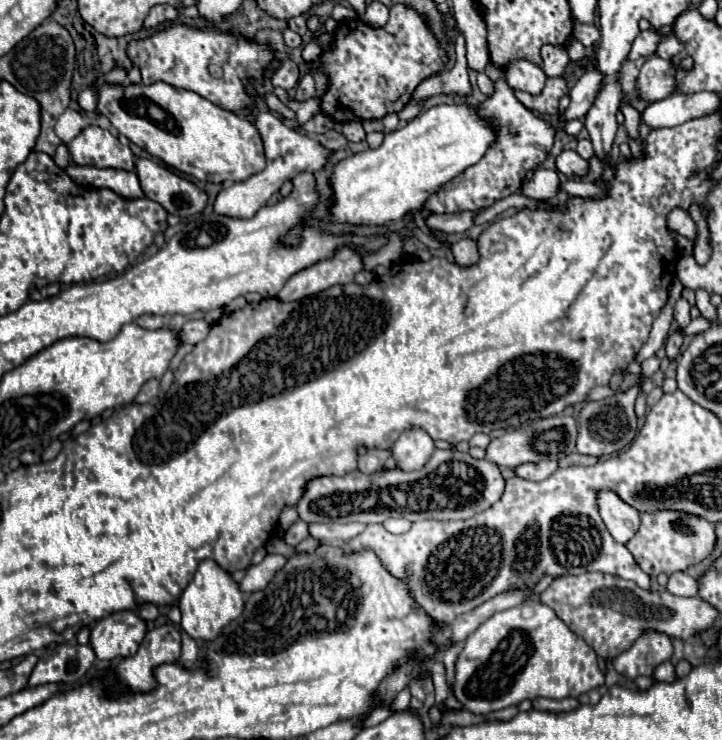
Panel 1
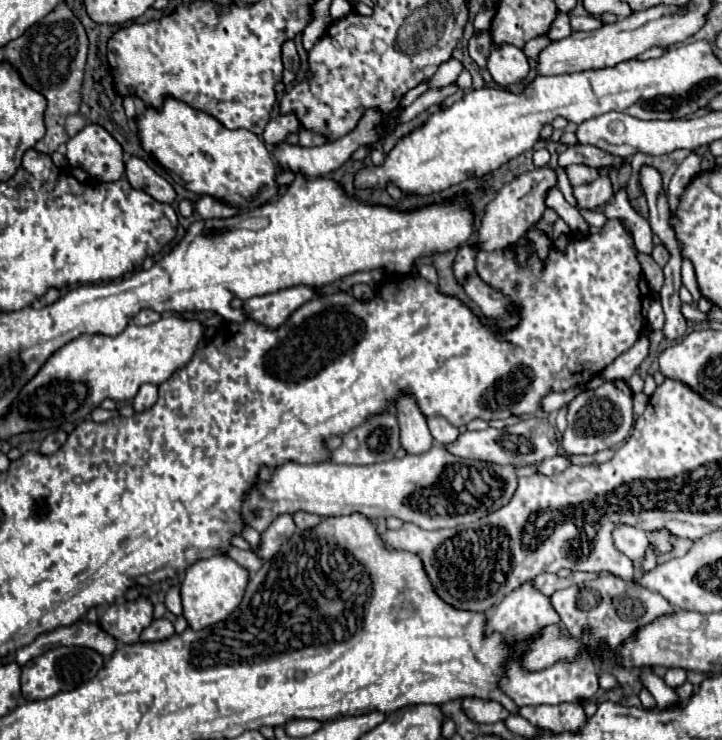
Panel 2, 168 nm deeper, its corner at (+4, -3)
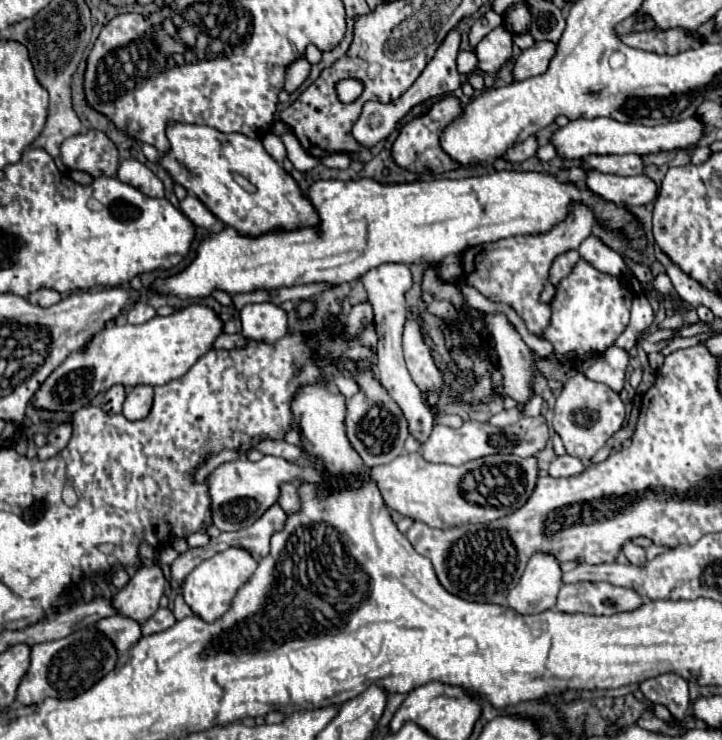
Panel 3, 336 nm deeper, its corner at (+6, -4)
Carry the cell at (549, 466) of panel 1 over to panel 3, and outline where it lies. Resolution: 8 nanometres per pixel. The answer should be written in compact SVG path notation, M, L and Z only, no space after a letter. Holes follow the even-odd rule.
M570 455L556 457L556 461L552 461L548 473L552 477L572 477L572 475L578 475L578 473L582 473L582 461L576 459L576 457L570 457Z

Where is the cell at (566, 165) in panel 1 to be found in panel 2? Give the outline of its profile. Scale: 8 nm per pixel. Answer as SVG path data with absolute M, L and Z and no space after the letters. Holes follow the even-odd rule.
M570 164L566 168L566 174L568 174L568 180L572 186L580 186L580 184L588 184L592 182L592 178L596 178L596 168L590 168L590 166L584 166L584 164Z

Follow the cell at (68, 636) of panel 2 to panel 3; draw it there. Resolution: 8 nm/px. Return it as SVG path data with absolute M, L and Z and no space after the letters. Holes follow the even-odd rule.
M114 615L114 619L102 619L102 623L94 623L94 627L118 647L118 653L126 653L142 637L140 623L124 615Z

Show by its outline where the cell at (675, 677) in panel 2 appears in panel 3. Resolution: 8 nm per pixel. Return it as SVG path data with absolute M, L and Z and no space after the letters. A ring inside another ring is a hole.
M666 673L666 675L658 675L654 679L646 679L640 683L640 691L644 693L644 697L650 703L660 703L666 705L670 709L670 713L684 723L686 713L688 713L688 683L674 675L674 673Z

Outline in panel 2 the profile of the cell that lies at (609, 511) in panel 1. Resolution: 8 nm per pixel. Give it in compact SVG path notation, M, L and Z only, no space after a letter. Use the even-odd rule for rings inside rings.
M618 524L612 530L614 546L624 552L630 560L640 560L648 548L648 536L644 530L630 526L630 524Z

